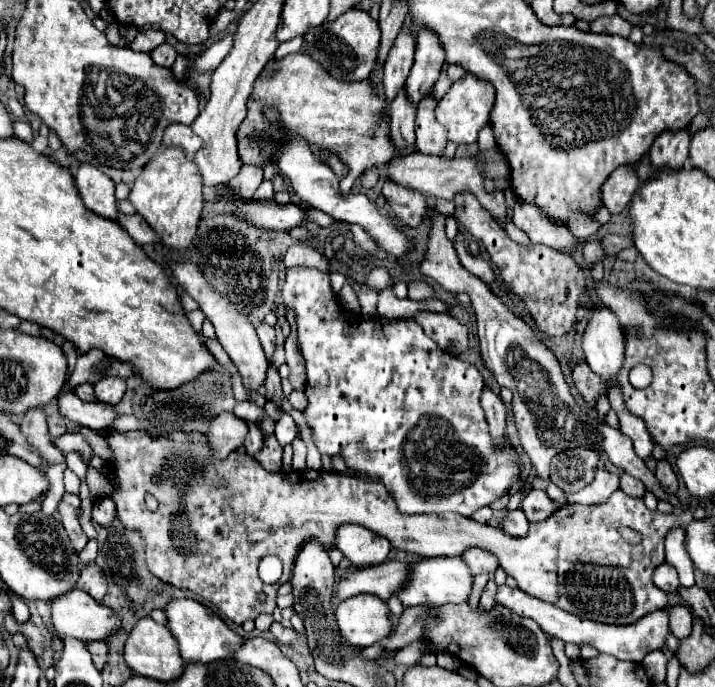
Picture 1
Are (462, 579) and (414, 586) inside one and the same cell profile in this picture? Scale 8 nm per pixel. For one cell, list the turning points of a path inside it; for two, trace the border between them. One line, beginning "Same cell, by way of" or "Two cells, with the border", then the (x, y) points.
Same cell, by way of (439, 586)

